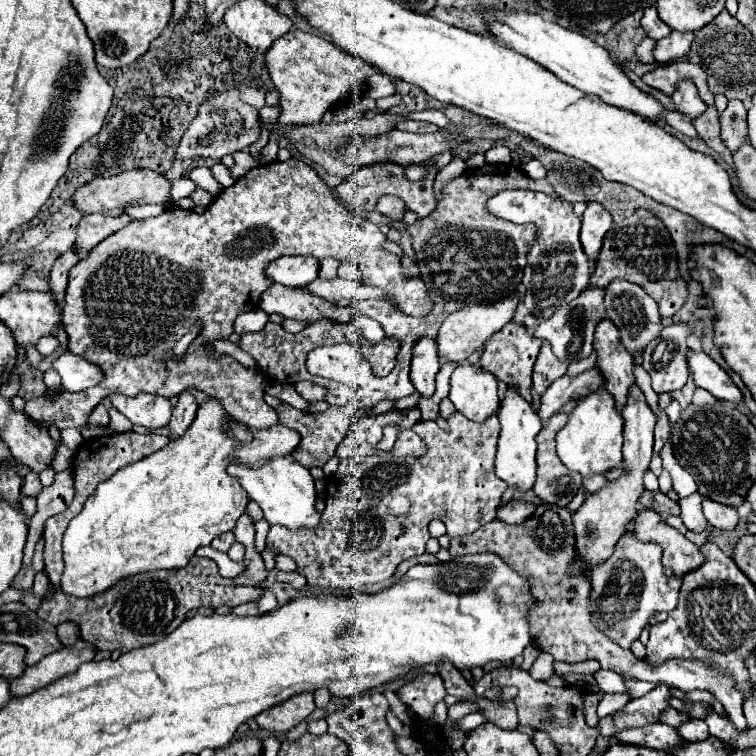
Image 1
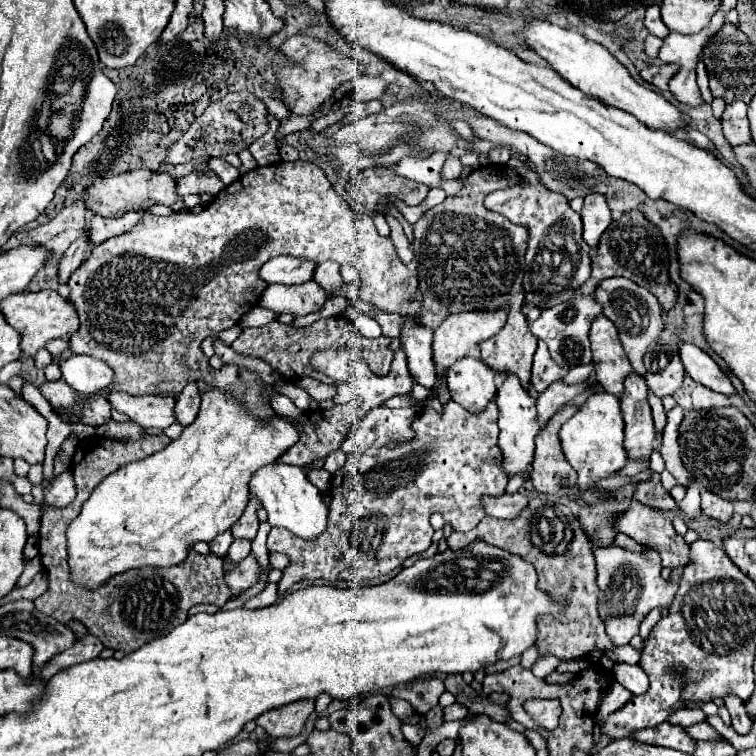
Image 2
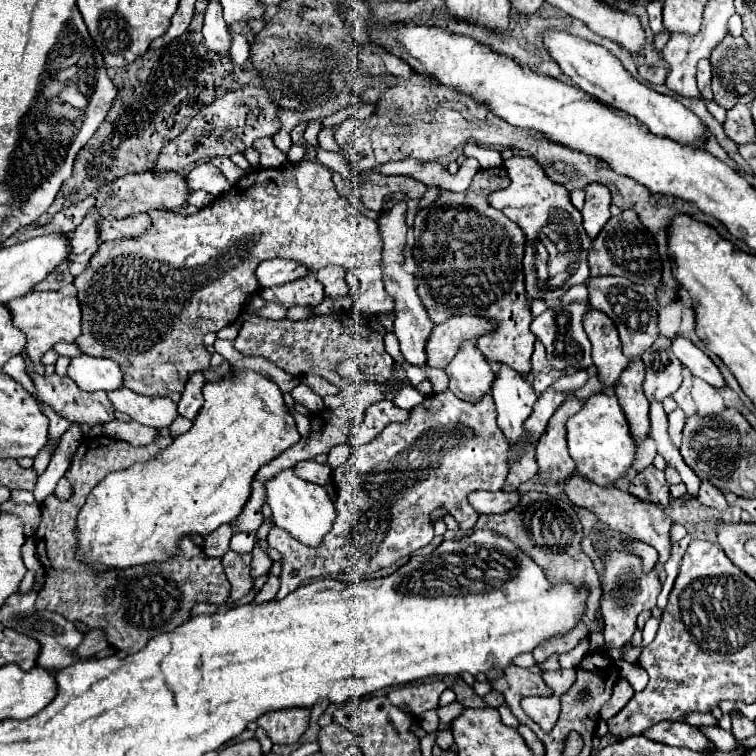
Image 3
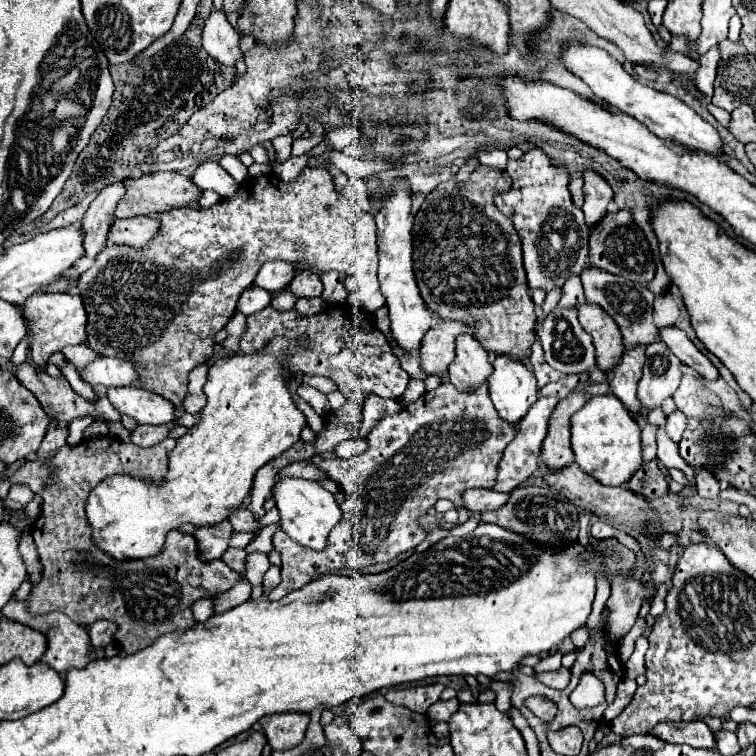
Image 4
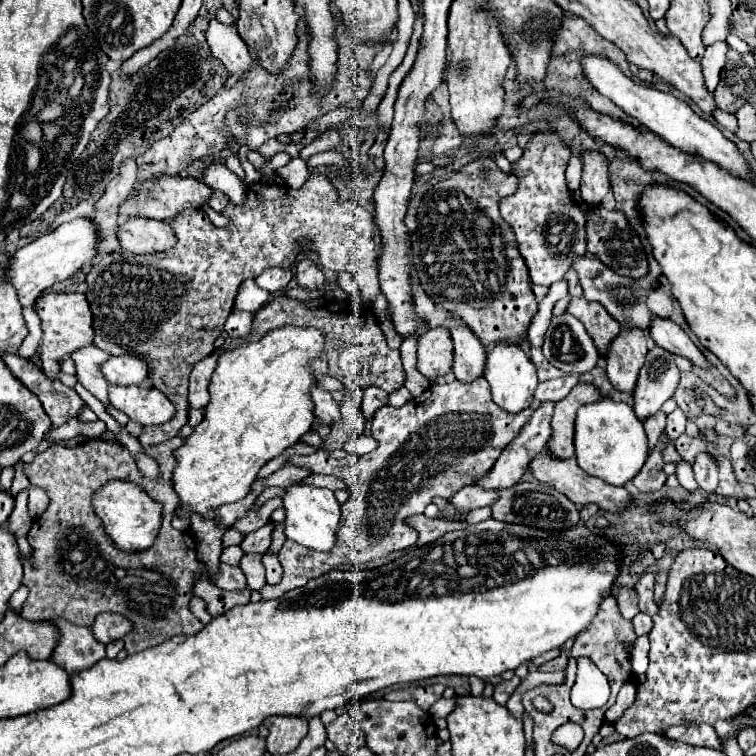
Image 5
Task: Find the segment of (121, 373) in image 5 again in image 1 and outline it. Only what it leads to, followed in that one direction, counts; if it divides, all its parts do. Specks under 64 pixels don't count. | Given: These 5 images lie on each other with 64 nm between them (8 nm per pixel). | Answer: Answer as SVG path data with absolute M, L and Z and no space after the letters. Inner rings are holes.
M62 354L54 364L52 364L58 374L62 376L62 388L68 392L82 392L88 390L104 378L104 372L96 368L90 360L84 360L82 356L76 354Z

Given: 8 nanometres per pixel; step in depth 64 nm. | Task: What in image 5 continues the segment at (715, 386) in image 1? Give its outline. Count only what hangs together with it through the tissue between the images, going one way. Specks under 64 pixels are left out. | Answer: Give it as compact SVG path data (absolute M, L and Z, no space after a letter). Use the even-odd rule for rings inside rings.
M652 318L652 324L648 328L648 334L650 338L666 348L668 352L674 352L674 354L680 354L680 356L686 356L688 360L692 360L694 364L706 368L708 366L708 360L702 356L702 352L694 346L694 342L688 338L688 334L676 324L672 322L670 318Z

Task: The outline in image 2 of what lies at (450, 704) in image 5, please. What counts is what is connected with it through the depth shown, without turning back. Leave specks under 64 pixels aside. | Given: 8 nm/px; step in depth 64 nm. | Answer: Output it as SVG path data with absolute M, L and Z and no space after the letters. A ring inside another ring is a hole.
M452 704L448 708L444 708L444 722L450 720L462 720L464 716L468 716L468 708L462 704Z

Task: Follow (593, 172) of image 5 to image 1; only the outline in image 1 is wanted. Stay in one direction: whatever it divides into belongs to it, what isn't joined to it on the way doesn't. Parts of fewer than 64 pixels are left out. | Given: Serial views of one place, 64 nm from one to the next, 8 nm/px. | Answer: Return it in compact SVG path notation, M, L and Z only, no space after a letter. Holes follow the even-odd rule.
M588 202L584 216L582 216L582 232L580 232L580 242L584 246L586 256L594 264L598 258L598 250L602 246L602 238L612 226L612 216L602 204Z

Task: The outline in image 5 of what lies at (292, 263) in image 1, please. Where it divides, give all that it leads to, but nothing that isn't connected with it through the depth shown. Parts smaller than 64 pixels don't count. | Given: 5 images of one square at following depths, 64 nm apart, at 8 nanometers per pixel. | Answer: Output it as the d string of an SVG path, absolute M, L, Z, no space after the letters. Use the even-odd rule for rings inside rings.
M268 268L264 270L258 278L256 278L256 284L272 294L278 294L278 292L284 292L288 282L292 280L292 272L290 270L282 270L282 268Z

